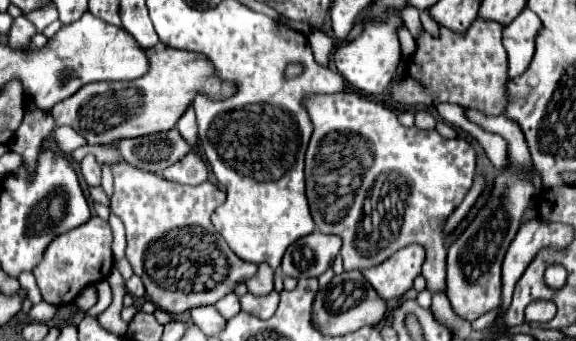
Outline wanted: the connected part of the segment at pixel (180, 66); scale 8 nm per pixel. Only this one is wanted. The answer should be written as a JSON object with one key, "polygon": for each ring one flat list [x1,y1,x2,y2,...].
{"polygon":[[162,43,146,49,146,53,150,55,152,65,144,77,136,81,84,85,78,93,56,105,56,125,70,125,86,137,90,145,116,143,126,137,142,137,174,129,198,93,214,101,228,99,236,93,236,83,220,79,212,61,202,53,172,49]]}

